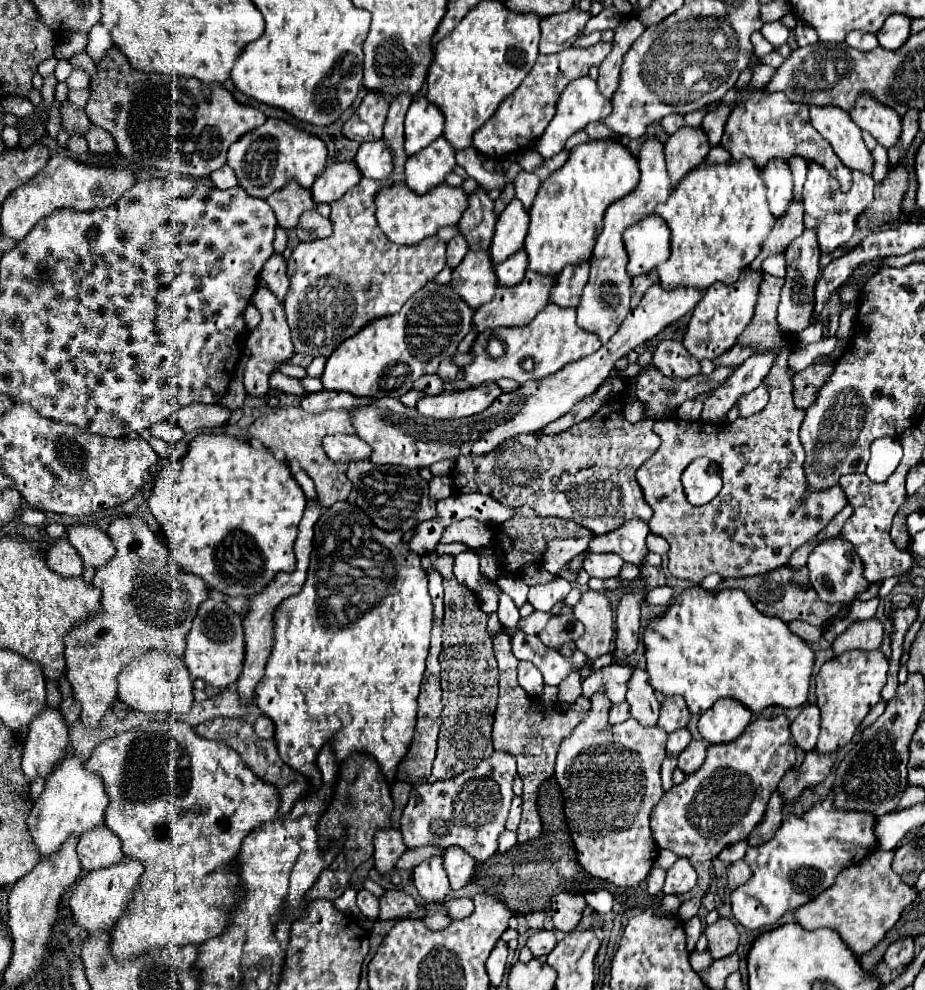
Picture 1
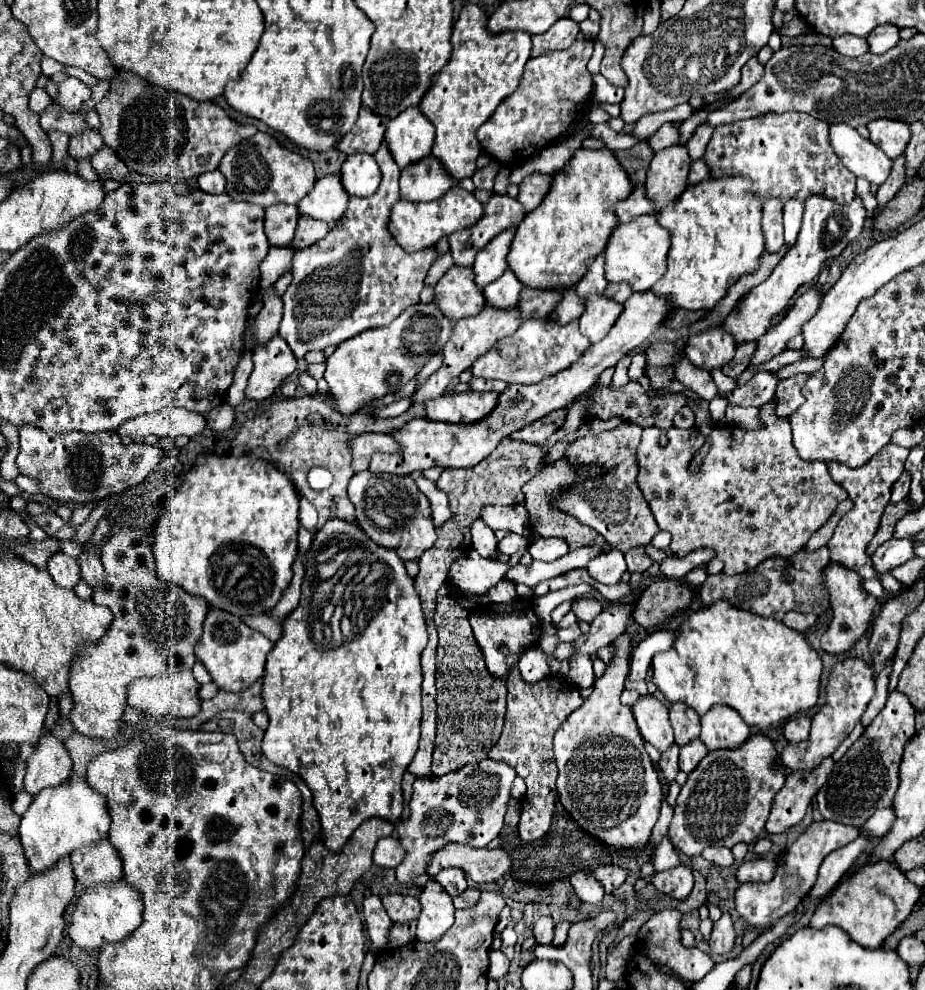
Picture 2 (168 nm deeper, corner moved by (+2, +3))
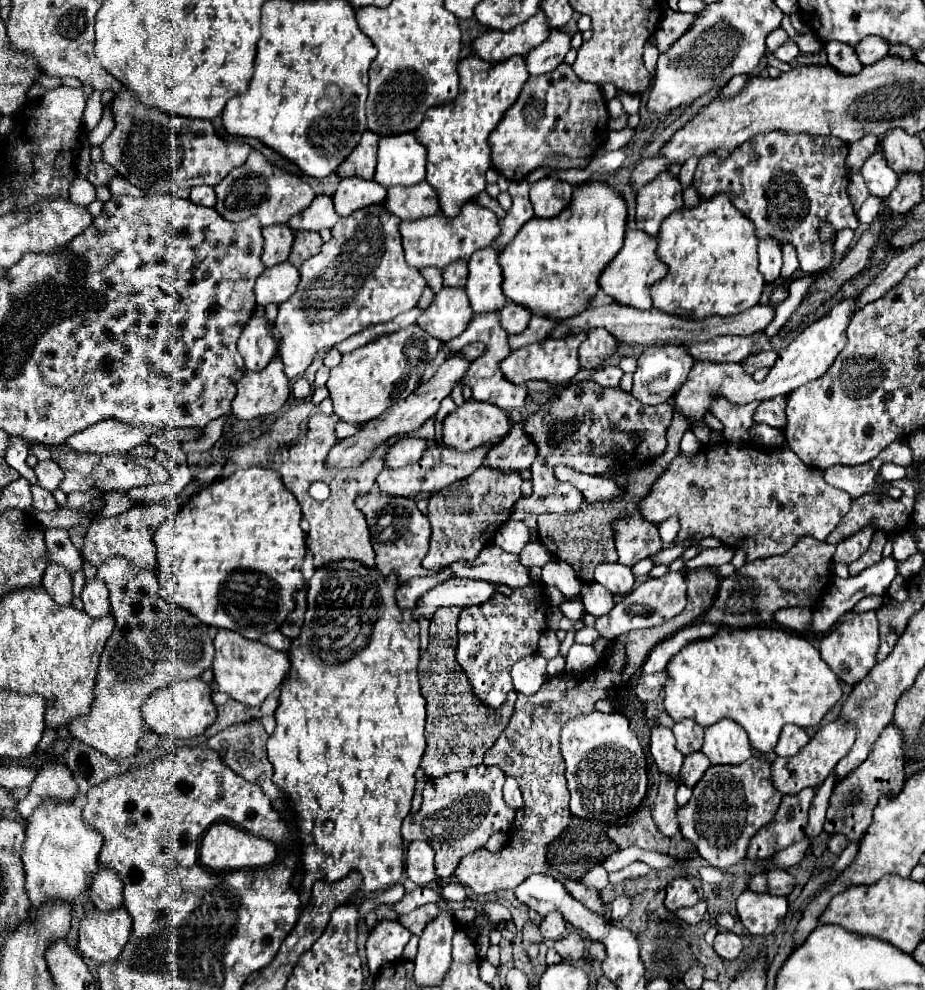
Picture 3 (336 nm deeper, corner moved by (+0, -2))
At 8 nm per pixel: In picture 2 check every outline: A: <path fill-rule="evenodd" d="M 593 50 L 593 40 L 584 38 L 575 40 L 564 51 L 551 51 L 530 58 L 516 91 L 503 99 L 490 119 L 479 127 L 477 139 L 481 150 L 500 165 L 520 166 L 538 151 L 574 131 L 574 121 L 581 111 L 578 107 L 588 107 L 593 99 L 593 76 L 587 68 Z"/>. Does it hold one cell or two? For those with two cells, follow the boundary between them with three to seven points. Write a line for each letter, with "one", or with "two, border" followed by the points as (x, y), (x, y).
A: one

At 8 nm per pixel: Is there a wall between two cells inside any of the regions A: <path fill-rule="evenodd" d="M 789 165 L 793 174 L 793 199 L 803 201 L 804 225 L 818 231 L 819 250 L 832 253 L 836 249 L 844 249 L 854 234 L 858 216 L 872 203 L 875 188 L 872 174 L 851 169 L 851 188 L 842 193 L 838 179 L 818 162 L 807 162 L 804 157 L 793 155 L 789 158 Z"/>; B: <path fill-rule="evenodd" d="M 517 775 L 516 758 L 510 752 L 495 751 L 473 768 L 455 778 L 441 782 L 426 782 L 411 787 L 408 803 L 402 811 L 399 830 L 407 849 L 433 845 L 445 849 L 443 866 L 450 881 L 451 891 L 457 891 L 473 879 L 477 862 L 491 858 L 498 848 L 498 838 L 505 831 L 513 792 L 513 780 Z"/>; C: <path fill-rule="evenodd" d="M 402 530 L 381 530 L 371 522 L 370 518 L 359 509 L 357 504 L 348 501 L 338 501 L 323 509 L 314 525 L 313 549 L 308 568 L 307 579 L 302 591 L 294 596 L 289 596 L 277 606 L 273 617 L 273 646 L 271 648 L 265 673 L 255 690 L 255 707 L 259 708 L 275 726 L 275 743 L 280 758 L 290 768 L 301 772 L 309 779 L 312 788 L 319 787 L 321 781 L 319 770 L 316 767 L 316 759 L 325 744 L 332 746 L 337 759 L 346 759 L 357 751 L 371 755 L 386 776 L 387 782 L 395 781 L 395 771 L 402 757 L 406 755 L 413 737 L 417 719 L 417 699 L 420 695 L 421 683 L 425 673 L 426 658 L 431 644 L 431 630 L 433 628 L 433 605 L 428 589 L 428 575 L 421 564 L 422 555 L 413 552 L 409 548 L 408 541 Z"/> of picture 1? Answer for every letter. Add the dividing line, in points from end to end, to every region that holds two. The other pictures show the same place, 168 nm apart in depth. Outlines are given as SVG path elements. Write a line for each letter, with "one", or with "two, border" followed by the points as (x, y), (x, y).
A: two, border (808, 162), (806, 164), (806, 178), (801, 189), (802, 199)
B: two, border (445, 849), (452, 845), (461, 846), (477, 861)
C: one

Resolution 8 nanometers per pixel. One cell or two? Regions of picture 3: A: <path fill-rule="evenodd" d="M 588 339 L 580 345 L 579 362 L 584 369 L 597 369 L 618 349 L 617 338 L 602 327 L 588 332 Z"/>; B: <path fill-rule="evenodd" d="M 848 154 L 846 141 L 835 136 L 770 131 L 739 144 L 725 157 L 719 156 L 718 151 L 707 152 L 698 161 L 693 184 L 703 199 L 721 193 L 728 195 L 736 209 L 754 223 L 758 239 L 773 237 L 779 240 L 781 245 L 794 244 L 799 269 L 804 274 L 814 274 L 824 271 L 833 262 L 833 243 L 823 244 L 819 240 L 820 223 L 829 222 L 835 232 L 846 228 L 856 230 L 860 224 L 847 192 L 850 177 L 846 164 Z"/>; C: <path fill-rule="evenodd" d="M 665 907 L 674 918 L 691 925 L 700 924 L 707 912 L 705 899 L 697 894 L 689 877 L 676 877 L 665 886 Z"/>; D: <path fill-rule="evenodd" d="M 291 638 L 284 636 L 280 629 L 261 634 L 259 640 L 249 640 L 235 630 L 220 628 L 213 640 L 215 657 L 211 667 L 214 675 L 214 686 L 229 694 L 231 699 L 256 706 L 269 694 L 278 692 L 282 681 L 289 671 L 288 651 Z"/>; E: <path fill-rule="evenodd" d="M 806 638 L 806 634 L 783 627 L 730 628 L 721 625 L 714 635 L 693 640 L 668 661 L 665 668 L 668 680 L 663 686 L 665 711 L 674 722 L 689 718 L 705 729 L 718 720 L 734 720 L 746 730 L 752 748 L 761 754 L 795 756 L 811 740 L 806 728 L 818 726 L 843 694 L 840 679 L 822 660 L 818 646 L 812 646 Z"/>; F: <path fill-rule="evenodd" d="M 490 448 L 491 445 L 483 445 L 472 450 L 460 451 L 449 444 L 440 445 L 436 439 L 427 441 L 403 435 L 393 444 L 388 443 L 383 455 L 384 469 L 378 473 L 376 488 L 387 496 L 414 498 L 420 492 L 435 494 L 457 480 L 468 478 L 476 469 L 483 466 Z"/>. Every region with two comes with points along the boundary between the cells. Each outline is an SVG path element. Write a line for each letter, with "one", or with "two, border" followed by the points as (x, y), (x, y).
A: one
B: one
C: two, border (701, 898), (692, 906), (682, 907), (673, 914)
D: two, border (258, 640), (270, 647), (287, 652)
E: two, border (805, 729), (794, 723), (787, 724), (780, 731), (772, 750), (773, 752)
F: two, border (427, 441), (425, 450), (414, 463), (396, 468), (384, 467)

